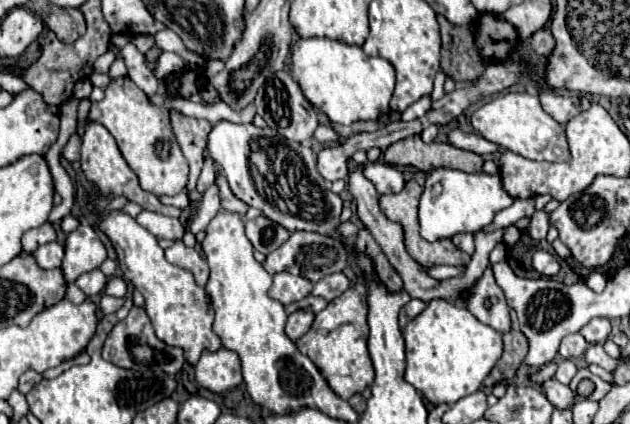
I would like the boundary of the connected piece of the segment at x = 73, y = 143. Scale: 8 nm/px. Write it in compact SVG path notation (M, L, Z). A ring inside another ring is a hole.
M72 135L72 137L68 139L68 143L66 143L62 155L64 155L70 163L80 157L80 137L78 137L78 135Z

